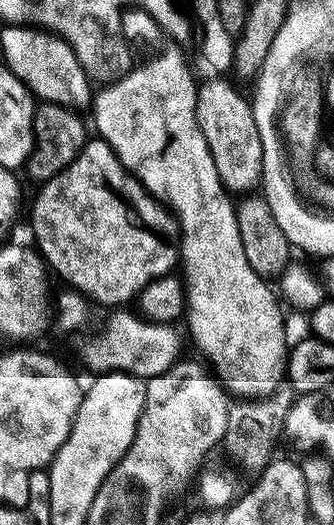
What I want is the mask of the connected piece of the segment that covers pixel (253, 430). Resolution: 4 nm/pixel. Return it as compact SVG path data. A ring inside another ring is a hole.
M283 380L268 394L233 401L226 436L222 443L223 449L228 449L229 454L237 458L246 469L252 470L251 472L263 470L273 461L272 449L275 448L276 441L281 441L284 421L297 397L296 389L287 380Z

